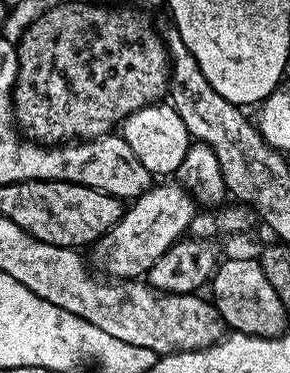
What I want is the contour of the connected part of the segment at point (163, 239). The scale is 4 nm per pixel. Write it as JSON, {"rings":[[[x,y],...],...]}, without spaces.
{"rings":[[[156,183],[146,192],[142,192],[140,196],[134,197],[120,220],[99,240],[94,242],[90,252],[92,251],[91,256],[95,259],[96,266],[101,271],[108,272],[111,275],[108,277],[120,280],[146,277],[153,262],[157,262],[157,258],[161,258],[161,254],[165,254],[165,250],[169,250],[169,246],[173,246],[179,240],[184,239],[186,232],[183,231],[190,226],[191,219],[195,216],[195,207],[197,207],[197,204],[191,193],[186,188],[179,187],[178,183]]]}

